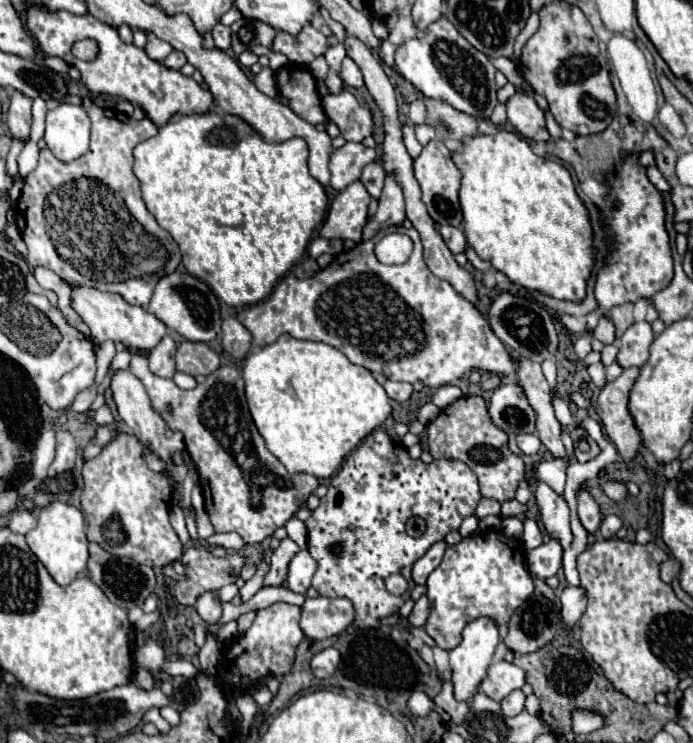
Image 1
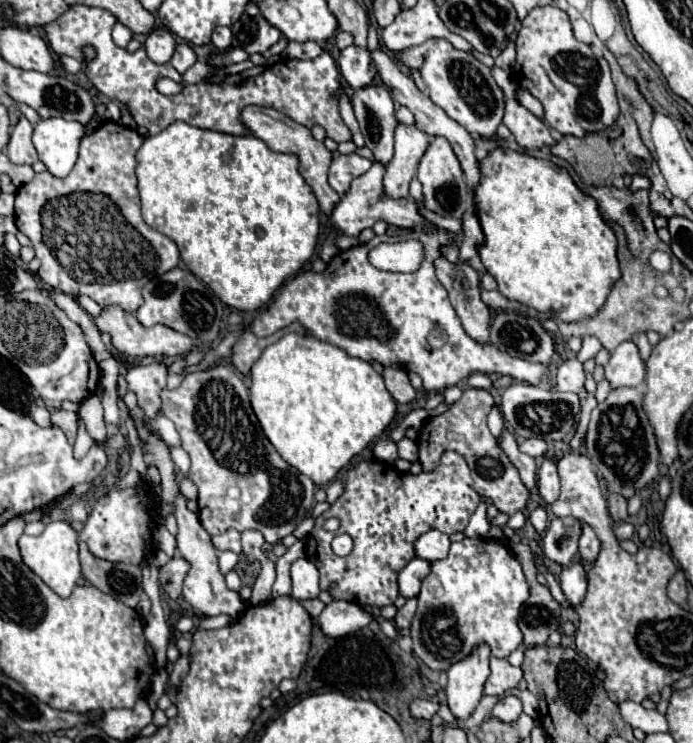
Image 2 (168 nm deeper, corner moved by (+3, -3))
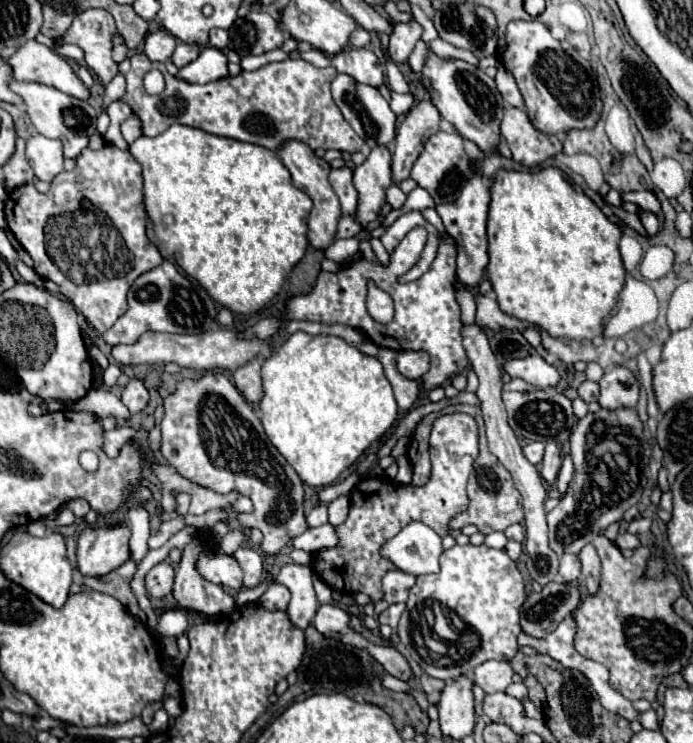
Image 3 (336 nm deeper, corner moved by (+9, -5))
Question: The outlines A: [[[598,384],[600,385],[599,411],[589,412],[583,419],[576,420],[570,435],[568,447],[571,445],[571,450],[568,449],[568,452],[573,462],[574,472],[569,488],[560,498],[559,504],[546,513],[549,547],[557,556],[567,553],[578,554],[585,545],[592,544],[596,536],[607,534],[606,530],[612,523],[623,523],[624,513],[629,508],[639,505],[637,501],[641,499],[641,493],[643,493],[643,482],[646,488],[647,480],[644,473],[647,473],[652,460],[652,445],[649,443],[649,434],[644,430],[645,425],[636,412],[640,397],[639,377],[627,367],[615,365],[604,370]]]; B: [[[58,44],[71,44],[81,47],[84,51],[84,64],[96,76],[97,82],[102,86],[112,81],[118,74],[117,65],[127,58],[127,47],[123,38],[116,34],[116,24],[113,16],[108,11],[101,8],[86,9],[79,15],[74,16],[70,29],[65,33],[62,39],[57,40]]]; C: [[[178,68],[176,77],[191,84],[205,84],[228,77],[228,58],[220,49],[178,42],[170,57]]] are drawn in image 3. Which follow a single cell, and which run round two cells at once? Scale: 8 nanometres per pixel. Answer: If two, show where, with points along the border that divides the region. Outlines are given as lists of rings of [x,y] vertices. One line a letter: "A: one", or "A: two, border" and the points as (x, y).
A: two, border (600, 408), (613, 410), (620, 407), (630, 407), (635, 409)
B: two, border (116, 34), (111, 40), (111, 57), (118, 63)
C: two, border (203, 47), (195, 58), (178, 68)

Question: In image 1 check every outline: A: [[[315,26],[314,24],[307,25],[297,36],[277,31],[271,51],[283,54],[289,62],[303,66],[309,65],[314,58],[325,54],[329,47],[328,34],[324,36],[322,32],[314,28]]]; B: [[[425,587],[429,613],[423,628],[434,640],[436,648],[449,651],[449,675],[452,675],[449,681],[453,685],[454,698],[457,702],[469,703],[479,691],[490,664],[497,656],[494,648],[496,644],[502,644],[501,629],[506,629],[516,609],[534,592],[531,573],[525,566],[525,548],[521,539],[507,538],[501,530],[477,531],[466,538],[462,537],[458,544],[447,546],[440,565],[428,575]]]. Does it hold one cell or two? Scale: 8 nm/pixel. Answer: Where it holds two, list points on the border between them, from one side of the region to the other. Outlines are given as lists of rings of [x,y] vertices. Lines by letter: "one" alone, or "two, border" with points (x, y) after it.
A: one
B: two, border (500, 629), (489, 618), (477, 617), (463, 628), (461, 642), (449, 651)

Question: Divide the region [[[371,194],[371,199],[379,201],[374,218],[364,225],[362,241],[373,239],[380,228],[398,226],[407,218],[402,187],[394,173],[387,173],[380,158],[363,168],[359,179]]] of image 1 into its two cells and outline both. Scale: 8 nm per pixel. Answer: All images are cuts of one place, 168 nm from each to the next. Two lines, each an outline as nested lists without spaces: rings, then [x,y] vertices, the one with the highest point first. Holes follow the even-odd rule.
[[[380,158],[363,168],[362,176],[359,180],[364,183],[364,187],[371,194],[371,199],[379,201],[386,173]]]
[[[386,173],[376,214],[364,225],[362,241],[373,239],[377,231],[384,226],[392,227],[403,224],[406,218],[402,187],[396,181],[394,173]]]

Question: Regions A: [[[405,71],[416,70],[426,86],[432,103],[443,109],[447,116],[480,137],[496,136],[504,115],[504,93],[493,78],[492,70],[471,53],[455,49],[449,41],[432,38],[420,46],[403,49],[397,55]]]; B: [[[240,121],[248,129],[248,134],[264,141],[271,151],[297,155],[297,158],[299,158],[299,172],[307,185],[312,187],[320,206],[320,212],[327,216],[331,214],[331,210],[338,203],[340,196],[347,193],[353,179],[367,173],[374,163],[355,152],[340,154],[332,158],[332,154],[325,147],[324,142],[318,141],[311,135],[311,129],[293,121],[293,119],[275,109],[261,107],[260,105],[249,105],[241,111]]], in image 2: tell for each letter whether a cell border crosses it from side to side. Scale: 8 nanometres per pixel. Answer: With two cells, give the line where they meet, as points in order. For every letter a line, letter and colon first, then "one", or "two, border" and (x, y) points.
A: one
B: two, border (332, 158), (327, 169), (327, 181), (340, 195)

